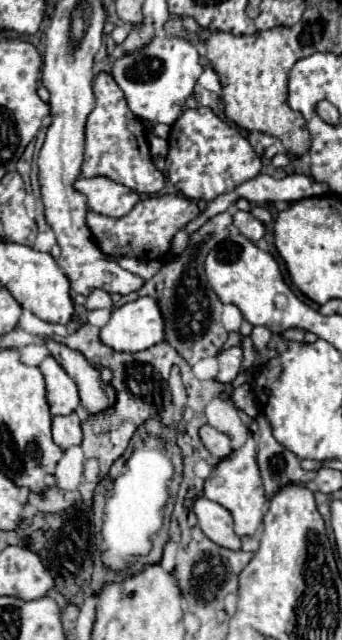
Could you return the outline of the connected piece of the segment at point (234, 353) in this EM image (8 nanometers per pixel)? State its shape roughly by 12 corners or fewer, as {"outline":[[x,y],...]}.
{"outline":[[242,349],[218,355],[218,381],[232,383],[242,367]]}

